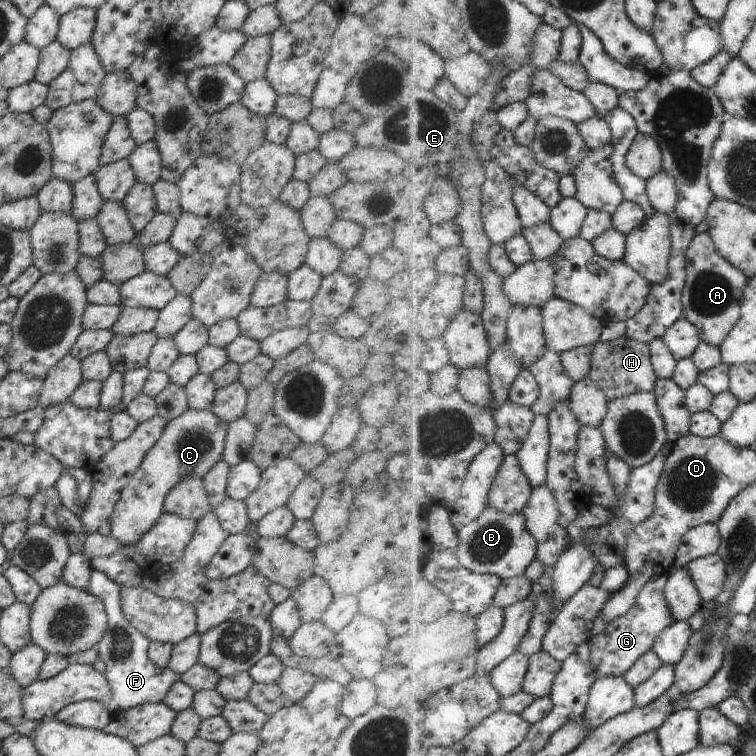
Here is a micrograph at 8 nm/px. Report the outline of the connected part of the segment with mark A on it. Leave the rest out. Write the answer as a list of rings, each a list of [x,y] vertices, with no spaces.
[[[710,232],[697,234],[688,252],[689,277],[683,294],[684,318],[701,332],[703,342],[721,347],[741,321],[741,305],[749,277],[718,251]]]

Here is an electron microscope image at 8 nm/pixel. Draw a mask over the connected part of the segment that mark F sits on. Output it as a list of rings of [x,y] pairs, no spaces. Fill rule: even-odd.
[[[98,565],[94,568],[86,591],[102,600],[107,613],[106,632],[95,649],[98,651],[98,663],[102,674],[109,683],[111,695],[104,704],[112,716],[145,703],[163,702],[171,687],[181,678],[180,674],[167,667],[159,668],[150,661],[148,650],[151,641],[125,620],[121,610],[120,590],[121,587],[102,573]]]

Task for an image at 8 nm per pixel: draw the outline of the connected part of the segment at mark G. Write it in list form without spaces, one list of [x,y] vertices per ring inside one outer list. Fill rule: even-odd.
[[[657,576],[644,587],[638,596],[636,605],[629,614],[618,618],[609,624],[606,633],[594,637],[590,644],[593,647],[593,662],[600,677],[625,676],[637,661],[655,649],[655,643],[661,635],[676,622],[669,600],[667,599],[667,586],[669,576]]]

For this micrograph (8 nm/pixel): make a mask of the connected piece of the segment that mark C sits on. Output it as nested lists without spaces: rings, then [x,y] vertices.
[[[187,409],[186,413],[168,421],[158,442],[145,455],[136,473],[123,489],[120,501],[114,508],[110,518],[111,536],[121,544],[129,546],[138,543],[144,534],[147,534],[164,513],[163,505],[170,490],[174,489],[184,479],[189,477],[203,477],[222,459],[224,442],[227,436],[229,424],[217,418],[212,412]]]

